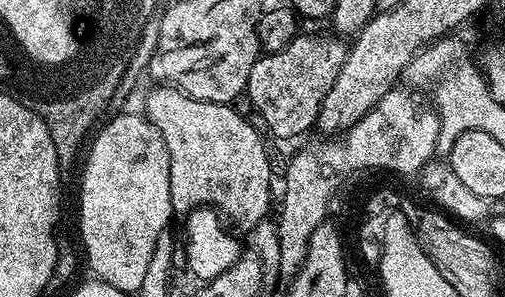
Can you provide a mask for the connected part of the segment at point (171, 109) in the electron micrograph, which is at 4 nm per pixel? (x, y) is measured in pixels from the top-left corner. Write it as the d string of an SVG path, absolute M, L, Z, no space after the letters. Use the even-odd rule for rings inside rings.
M154 85L146 95L144 114L160 133L170 158L170 192L172 209L186 217L195 208L213 208L218 215L231 219L240 230L253 232L257 223L263 222L270 211L270 159L256 128L247 116L236 113L228 103L209 103L193 99L169 85Z

